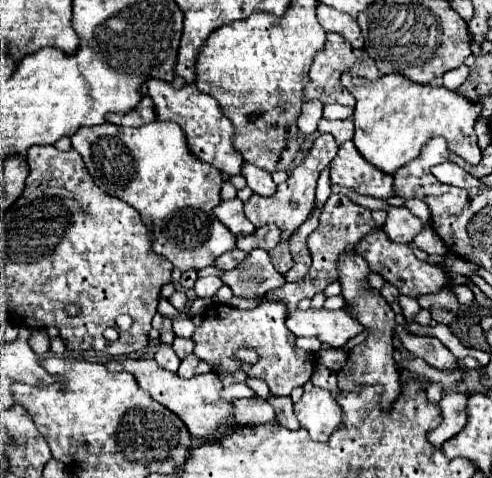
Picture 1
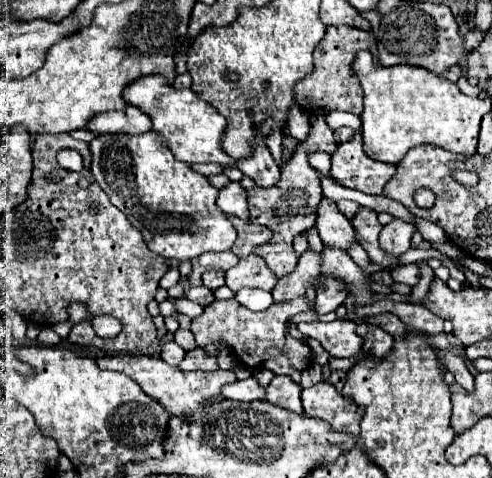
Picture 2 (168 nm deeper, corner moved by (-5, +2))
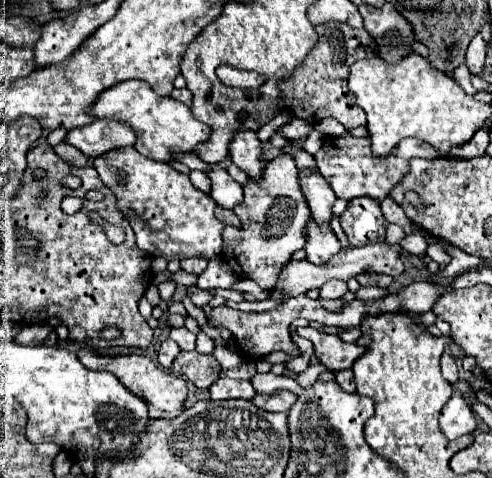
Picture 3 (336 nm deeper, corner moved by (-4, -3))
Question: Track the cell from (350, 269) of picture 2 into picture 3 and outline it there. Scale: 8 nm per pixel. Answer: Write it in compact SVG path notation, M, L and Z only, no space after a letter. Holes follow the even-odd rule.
M310 222L310 226L306 228L304 250L312 264L328 264L328 260L332 260L340 252L340 242L332 230L320 228L316 226L316 222Z

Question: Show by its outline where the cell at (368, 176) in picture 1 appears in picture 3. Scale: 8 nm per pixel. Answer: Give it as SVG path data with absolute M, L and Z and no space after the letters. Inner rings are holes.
M344 134L340 138L324 138L324 146L316 152L316 164L320 174L326 178L334 194L342 200L354 200L368 196L372 200L382 202L390 190L398 184L398 180L408 172L408 162L414 154L420 154L422 158L434 158L438 156L430 144L418 140L418 138L406 138L402 140L388 158L376 158L370 156L370 140L368 138L356 138L352 134Z

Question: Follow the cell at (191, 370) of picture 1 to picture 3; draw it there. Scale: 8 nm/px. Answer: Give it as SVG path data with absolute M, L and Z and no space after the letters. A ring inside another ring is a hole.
M196 350L181 351L172 364L172 370L192 382L196 388L210 388L220 377L221 366L212 355Z

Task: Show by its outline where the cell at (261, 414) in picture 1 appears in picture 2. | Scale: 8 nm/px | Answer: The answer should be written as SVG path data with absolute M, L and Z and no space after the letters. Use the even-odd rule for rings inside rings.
M247 377L243 381L227 383L221 389L221 395L225 399L235 399L235 401L255 401L255 399L265 399L265 389L259 385L255 377Z

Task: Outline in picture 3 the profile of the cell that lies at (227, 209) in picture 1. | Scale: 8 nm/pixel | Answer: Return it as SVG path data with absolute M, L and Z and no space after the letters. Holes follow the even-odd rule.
M214 166L210 172L208 172L210 180L212 180L212 190L210 190L210 196L212 200L222 206L222 208L228 208L232 210L236 204L240 204L242 200L242 186L238 182L232 180L232 176L220 168L220 166Z

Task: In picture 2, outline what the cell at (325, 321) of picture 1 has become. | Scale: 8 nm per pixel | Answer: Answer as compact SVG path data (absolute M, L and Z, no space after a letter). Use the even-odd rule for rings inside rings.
M337 319L333 323L299 323L299 331L311 339L317 339L331 357L355 357L361 353L363 337L355 333L355 323Z

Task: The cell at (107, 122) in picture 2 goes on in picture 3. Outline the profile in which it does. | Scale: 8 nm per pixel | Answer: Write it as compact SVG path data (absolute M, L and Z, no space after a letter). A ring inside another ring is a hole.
M94 120L92 124L86 124L84 128L74 128L68 132L66 142L76 146L82 154L96 158L108 150L134 146L136 144L136 132L116 120Z

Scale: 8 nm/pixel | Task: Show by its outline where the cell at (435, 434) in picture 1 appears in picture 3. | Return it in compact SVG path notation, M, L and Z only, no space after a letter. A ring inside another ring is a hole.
M454 394L442 408L440 428L450 440L454 440L456 436L472 434L476 430L476 414L460 394Z

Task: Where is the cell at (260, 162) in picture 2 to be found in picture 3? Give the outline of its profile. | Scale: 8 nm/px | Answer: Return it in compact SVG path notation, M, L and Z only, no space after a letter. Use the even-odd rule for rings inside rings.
M238 132L230 144L232 162L244 170L252 180L260 180L266 162L262 160L262 142L256 132Z

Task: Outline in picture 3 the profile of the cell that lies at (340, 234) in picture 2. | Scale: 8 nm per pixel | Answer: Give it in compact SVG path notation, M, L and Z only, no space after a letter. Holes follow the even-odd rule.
M300 172L300 184L308 200L312 220L320 226L330 226L334 218L332 206L336 202L336 194L332 192L332 188L324 182L320 172Z

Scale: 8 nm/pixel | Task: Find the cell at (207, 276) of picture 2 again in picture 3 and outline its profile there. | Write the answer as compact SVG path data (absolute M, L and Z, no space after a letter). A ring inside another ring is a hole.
M214 258L208 262L208 268L198 276L196 286L204 290L216 290L216 288L232 288L234 282L236 282L236 274L232 272L232 268L228 268L224 260Z

